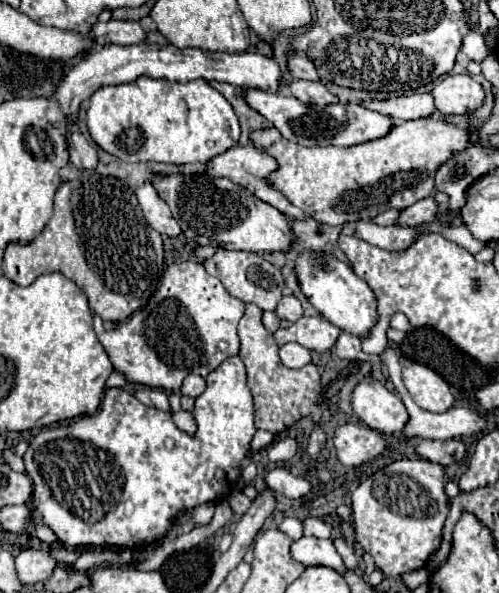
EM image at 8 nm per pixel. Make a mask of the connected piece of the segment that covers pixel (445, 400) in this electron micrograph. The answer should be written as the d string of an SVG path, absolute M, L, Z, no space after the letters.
M412 362L402 370L402 378L410 396L420 408L428 412L446 412L454 406L450 386L428 366Z

